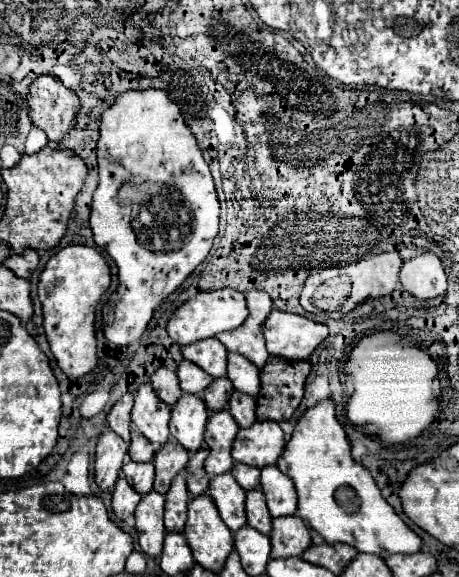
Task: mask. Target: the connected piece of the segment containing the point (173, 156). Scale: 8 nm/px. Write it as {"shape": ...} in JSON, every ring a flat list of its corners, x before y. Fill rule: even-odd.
{"shape":[[146,89,146,91,124,91,120,93,114,103,102,113,102,119,100,119,100,139,98,139,98,147,96,147,96,153,98,153,98,175,100,175,100,183,92,195,92,213,90,213,90,227,92,227,92,233,94,233,94,241,98,247,104,247,106,253,116,261,118,265,118,295,116,295,116,303,114,303,114,321,112,325,106,325,102,329,104,337,114,343,114,345,130,345,130,343,136,343,148,321,152,319,152,313,154,309,178,287,182,285,182,281,204,261,204,257,208,255,210,247,212,247,212,241,218,233,218,217,220,217,220,205,218,205,218,195,216,195,216,189,214,189,214,181,212,181,212,175,210,175,210,169,208,169,208,163,204,161,202,157,202,151,198,149,196,145,196,137,192,135,192,131,186,127,184,123,184,117,180,113,180,107,168,97,166,91,160,91,160,89]]}

